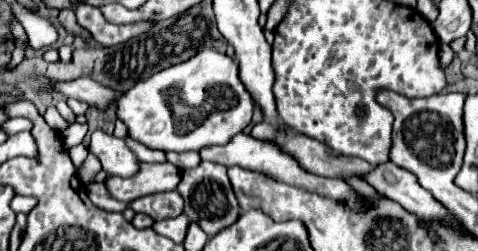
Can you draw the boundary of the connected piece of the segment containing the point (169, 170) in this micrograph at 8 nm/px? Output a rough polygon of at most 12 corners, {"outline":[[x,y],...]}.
{"outline":[[140,162],[130,178],[110,176],[112,198],[128,202],[174,190],[174,164]]}

